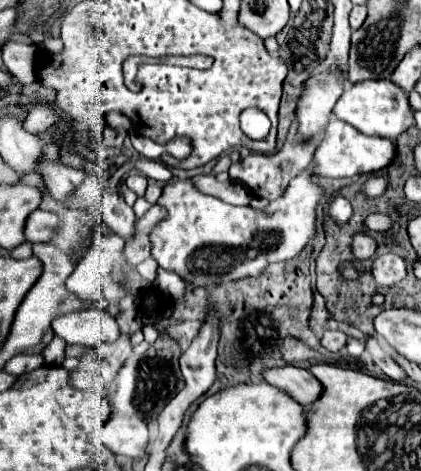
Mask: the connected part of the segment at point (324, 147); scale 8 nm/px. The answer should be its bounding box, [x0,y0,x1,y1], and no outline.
[310,118,396,178]

